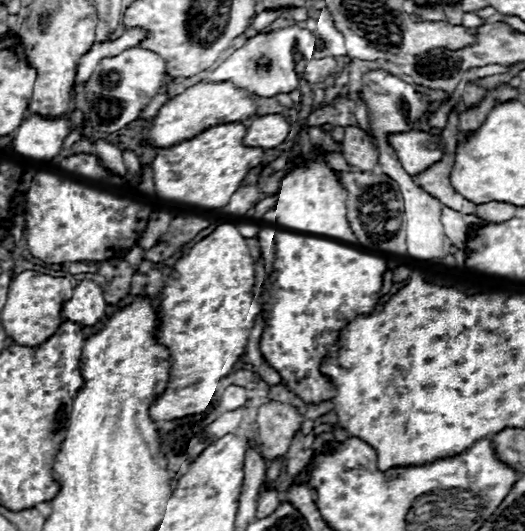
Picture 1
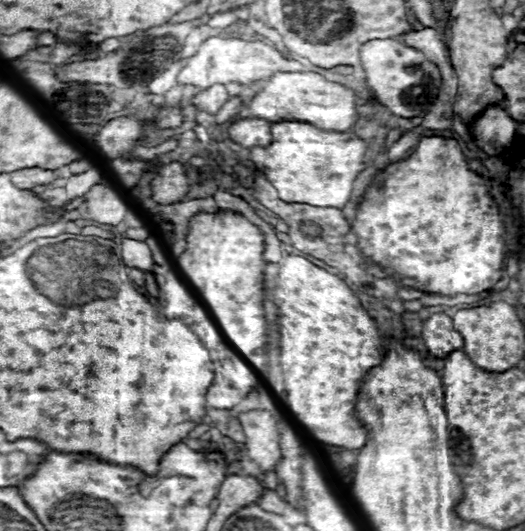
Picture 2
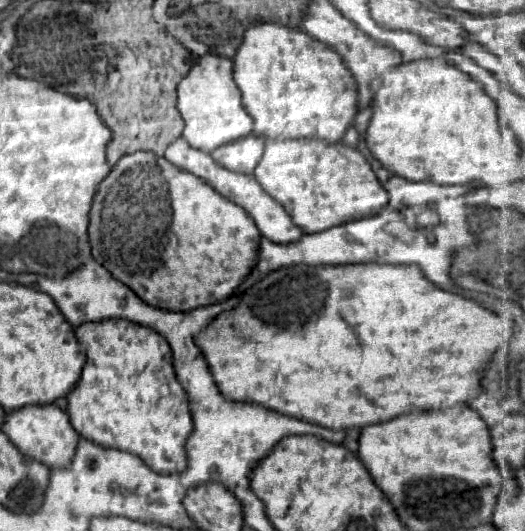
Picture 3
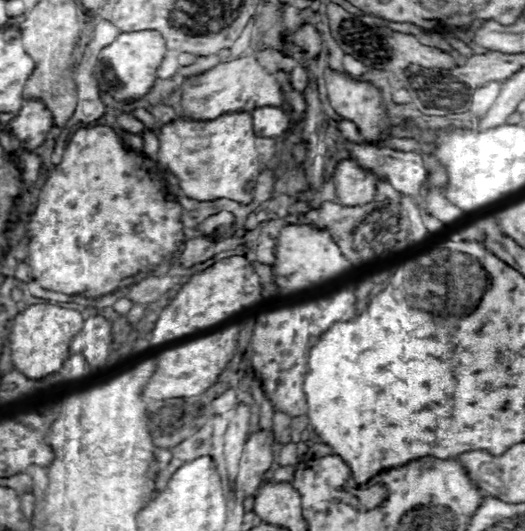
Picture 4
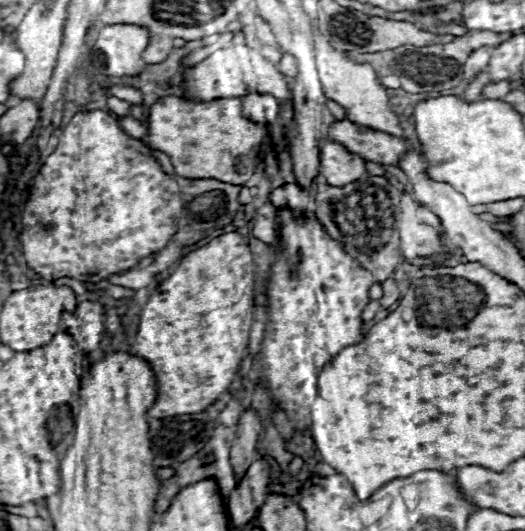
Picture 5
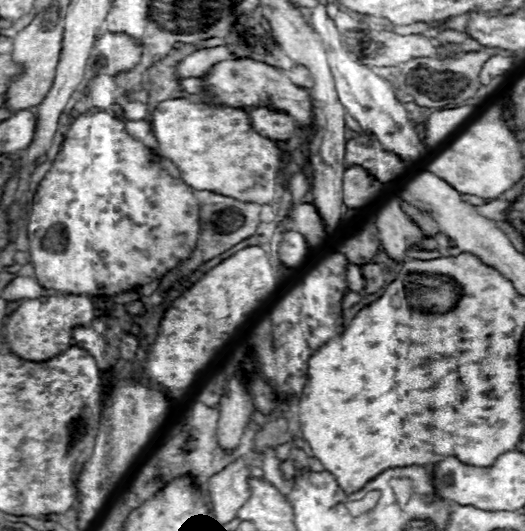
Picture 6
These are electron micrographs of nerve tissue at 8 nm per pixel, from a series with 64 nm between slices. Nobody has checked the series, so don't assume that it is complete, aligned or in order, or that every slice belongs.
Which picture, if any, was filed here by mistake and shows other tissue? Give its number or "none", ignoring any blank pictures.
3

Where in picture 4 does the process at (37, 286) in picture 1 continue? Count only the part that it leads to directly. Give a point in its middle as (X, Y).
(40, 340)

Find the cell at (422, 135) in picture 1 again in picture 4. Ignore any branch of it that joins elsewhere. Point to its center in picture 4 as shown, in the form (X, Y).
(406, 173)

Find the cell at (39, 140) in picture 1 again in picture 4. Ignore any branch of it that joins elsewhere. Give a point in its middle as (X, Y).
(34, 120)

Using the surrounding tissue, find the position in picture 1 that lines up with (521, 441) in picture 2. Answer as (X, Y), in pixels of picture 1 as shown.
(0, 423)

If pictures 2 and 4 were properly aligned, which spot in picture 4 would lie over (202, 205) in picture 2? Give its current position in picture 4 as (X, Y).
(330, 206)

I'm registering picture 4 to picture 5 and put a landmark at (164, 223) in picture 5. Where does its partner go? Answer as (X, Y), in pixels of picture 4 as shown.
(171, 242)

